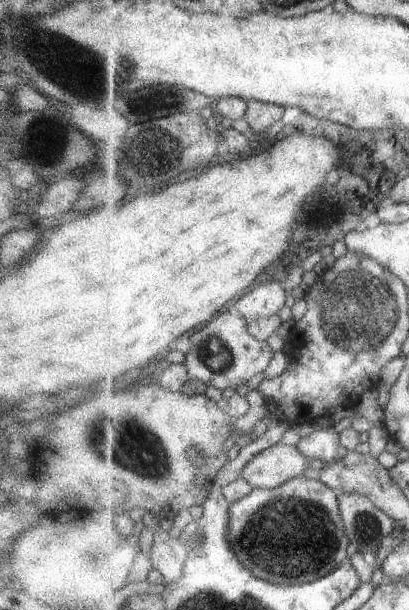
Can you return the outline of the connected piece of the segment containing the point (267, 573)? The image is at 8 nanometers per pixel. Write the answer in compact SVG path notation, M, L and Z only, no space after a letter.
M300 475L274 490L255 488L248 496L233 502L229 510L231 543L242 564L250 568L254 576L262 576L274 584L309 583L336 571L351 556L341 517L340 493L320 479Z

